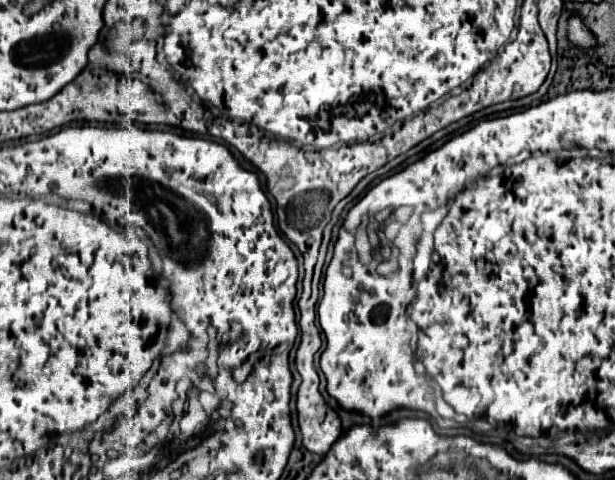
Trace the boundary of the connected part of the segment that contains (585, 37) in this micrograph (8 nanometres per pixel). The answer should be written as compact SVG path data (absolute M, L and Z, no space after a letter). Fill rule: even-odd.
M577 16L569 18L569 42L575 44L575 46L579 46L579 48L595 46L593 34L585 28L585 24L581 22L581 18L577 18Z

